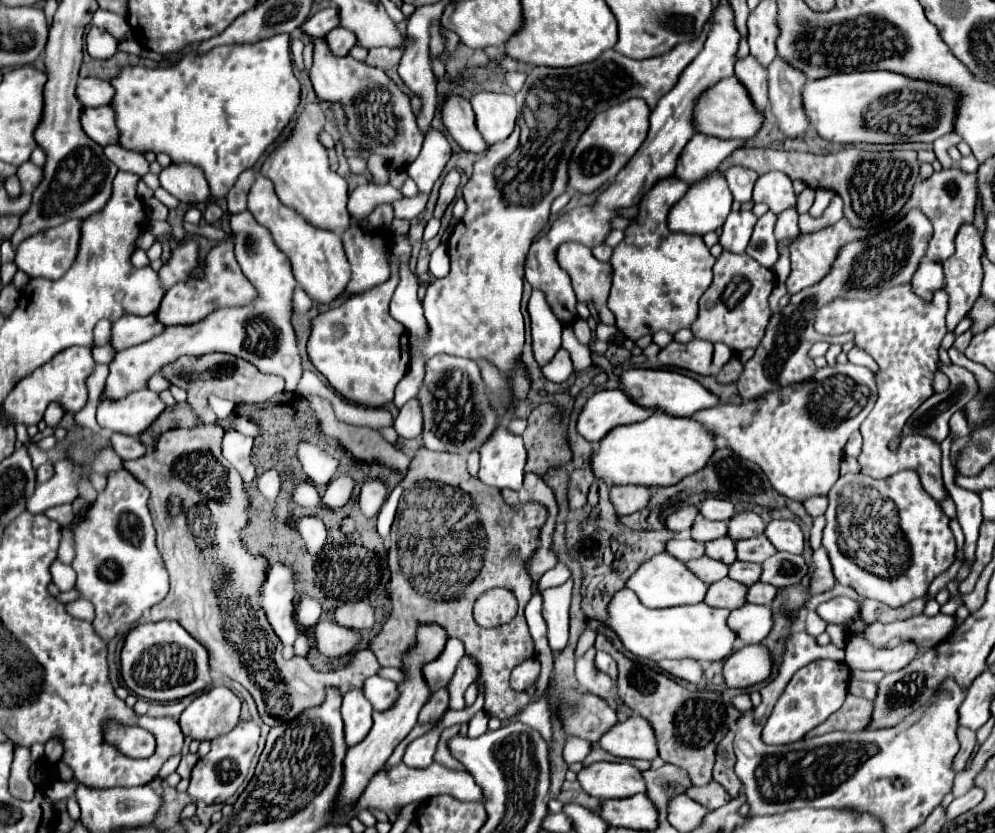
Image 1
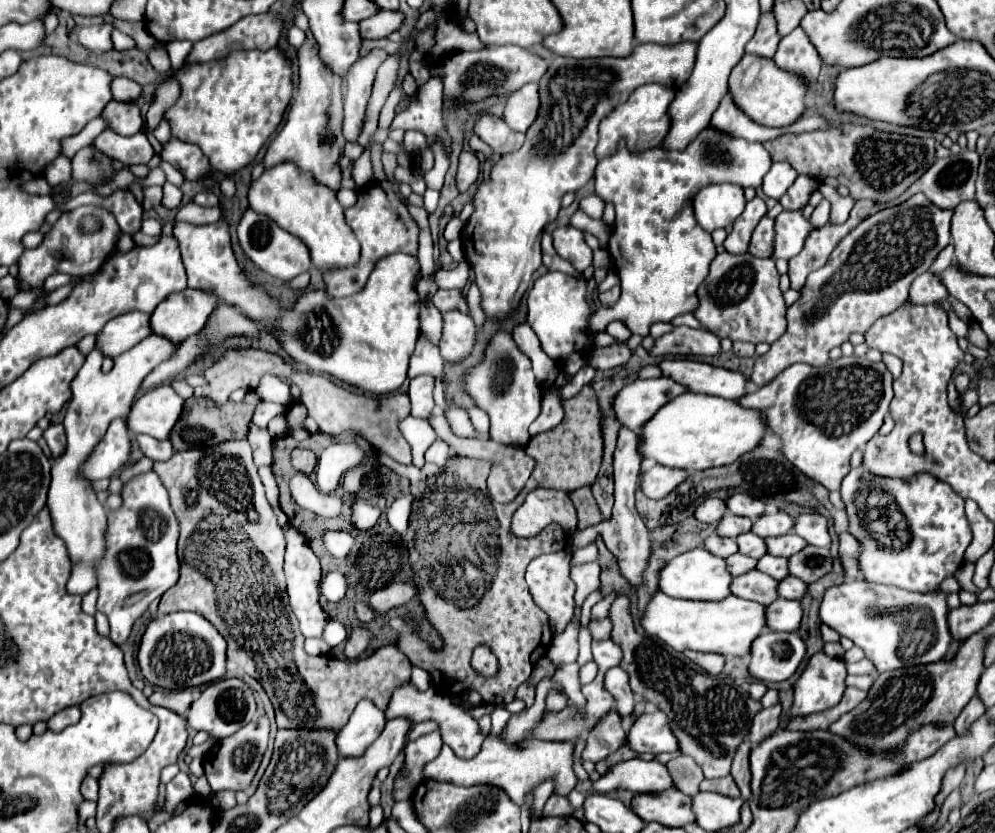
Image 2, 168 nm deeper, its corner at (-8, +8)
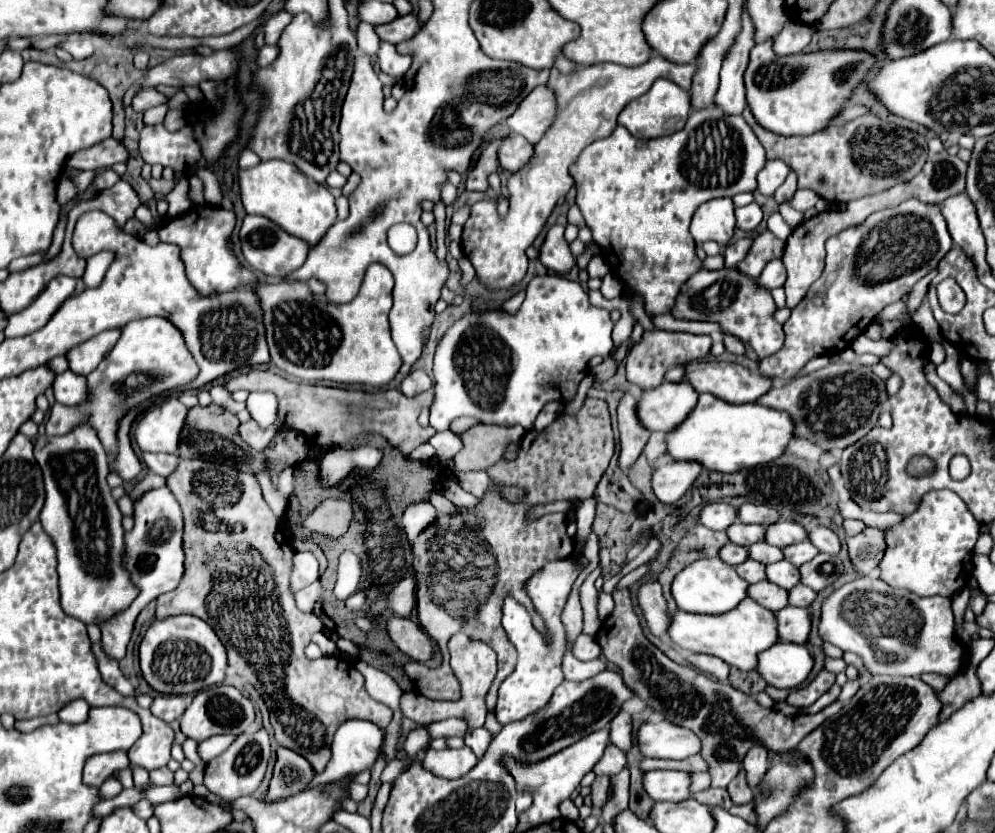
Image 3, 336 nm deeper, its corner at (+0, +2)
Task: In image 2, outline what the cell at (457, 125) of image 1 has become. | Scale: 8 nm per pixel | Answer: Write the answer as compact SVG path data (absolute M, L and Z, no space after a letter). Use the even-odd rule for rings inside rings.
M483 114L475 120L473 132L491 146L491 150L495 154L505 154L505 152L513 152L517 148L521 148L525 134L521 132L513 132L511 128L507 128L507 124L493 116L493 114Z

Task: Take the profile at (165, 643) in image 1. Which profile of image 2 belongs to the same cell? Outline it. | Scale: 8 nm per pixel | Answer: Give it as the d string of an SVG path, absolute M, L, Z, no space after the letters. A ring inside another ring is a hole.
M173 612L153 618L141 638L137 662L145 680L167 690L187 690L225 676L225 638L195 612Z

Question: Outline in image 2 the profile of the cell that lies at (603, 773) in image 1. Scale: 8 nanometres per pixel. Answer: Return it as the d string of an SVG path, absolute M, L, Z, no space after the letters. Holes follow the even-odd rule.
M625 760L619 762L615 766L611 766L607 770L607 774L603 774L593 788L601 794L609 794L609 792L617 792L617 790L629 790L629 792L663 792L667 788L671 788L671 776L665 768L665 764L653 760Z

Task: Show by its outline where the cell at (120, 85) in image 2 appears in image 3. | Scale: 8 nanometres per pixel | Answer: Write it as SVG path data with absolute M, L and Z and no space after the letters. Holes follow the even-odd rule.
M155 88L141 90L133 96L133 110L135 112L145 112L145 110L149 110L153 106L159 106L159 104L167 104L167 96L163 96Z

